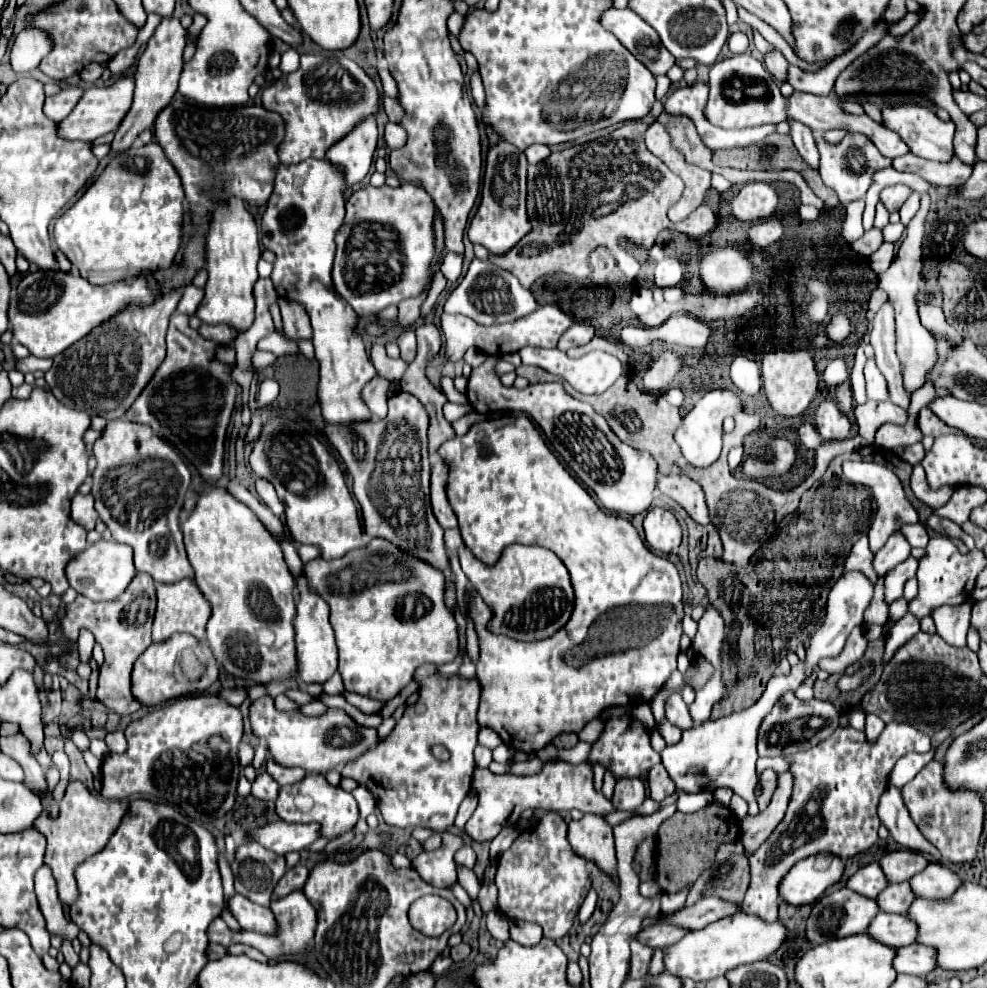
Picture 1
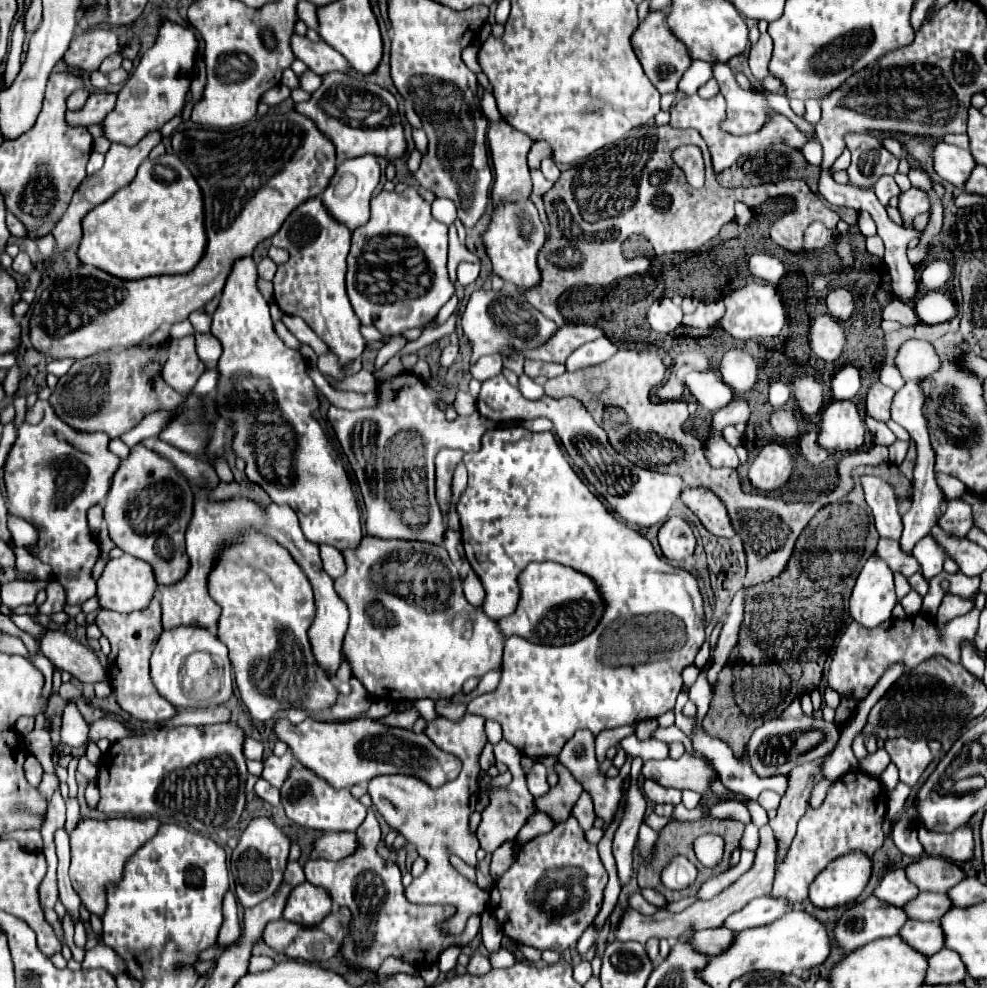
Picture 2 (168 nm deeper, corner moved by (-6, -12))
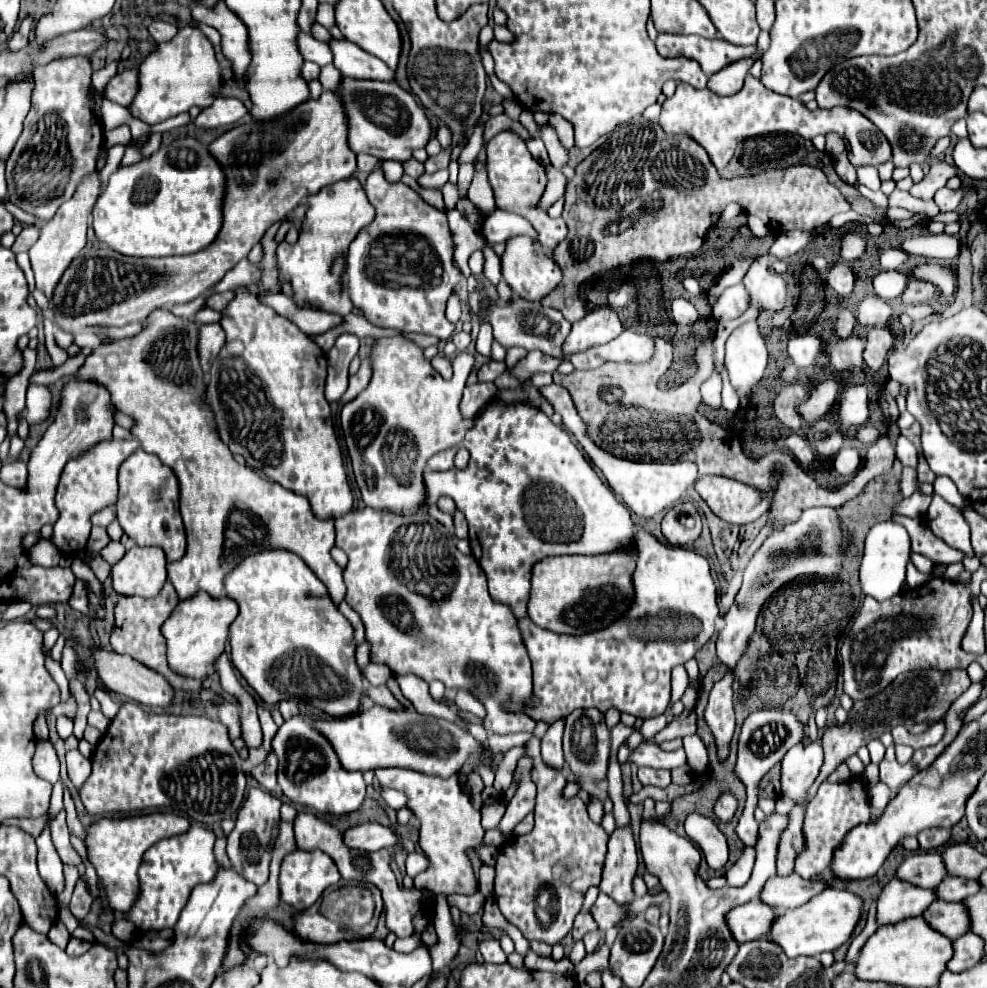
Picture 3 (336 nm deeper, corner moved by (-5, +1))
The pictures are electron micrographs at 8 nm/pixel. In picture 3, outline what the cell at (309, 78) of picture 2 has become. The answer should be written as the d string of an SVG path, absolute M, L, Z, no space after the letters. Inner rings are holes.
M326 64L326 66L320 68L318 80L320 80L320 84L322 84L324 90L334 90L334 88L340 84L340 76L342 76L342 74L340 74L332 64Z

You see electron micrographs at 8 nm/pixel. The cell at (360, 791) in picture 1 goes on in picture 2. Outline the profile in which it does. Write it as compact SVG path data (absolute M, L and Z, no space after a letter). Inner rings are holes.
M373 811L367 813L363 825L357 829L357 837L361 841L361 851L357 851L355 855L341 861L309 859L303 867L309 883L325 887L337 907L347 905L353 911L349 935L345 937L341 949L341 955L351 967L359 971L377 971L389 955L395 955L411 965L431 967L437 963L443 949L447 949L449 945L467 945L479 933L479 915L467 919L463 933L451 935L443 929L443 923L455 915L455 907L413 905L407 901L399 867L393 861L381 859L377 853L381 829Z

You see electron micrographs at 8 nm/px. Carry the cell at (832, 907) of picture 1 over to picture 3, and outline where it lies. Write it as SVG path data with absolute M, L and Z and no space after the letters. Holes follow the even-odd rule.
M894 878L876 898L876 922L884 926L896 924L904 918L920 916L932 900L936 900L934 890L924 890Z

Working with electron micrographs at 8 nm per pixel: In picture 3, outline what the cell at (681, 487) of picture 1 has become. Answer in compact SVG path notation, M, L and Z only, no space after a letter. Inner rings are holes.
M702 476L696 480L694 488L710 510L730 524L754 522L770 508L772 490L762 494L760 490L726 476Z

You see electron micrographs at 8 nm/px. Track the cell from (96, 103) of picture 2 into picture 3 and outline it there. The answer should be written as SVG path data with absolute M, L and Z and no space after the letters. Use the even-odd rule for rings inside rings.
M124 70L112 76L102 96L120 106L128 106L128 102L132 102L132 98L136 96L136 70Z

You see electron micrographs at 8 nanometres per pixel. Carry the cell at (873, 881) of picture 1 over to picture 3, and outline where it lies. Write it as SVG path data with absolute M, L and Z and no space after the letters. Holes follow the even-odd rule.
M912 854L896 870L896 878L920 888L934 888L946 876L940 854Z

